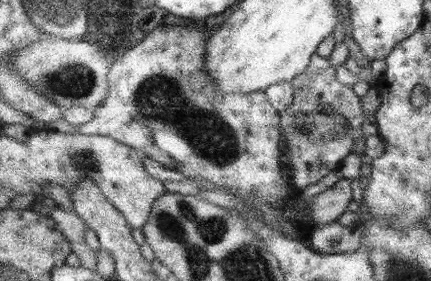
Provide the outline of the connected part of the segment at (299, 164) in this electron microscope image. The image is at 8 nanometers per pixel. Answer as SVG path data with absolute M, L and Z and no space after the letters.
M314 55L311 58L311 63L308 65L306 71L299 74L294 80L294 89L296 89L295 102L289 108L289 110L280 111L280 130L284 134L286 139L286 146L288 148L288 158L286 162L290 164L290 176L291 181L294 187L299 189L308 188L308 186L312 186L312 184L316 184L316 182L320 182L322 178L324 178L327 174L330 174L333 170L339 170L341 168L342 160L348 156L348 154L352 153L352 148L354 148L354 142L358 142L358 140L362 140L362 138L366 138L366 134L364 134L364 124L366 124L366 120L370 120L370 118L366 118L366 114L364 114L364 106L362 106L362 98L354 92L350 85L344 85L338 78L336 78L336 68L332 66L332 60L329 57L322 57L319 55Z

